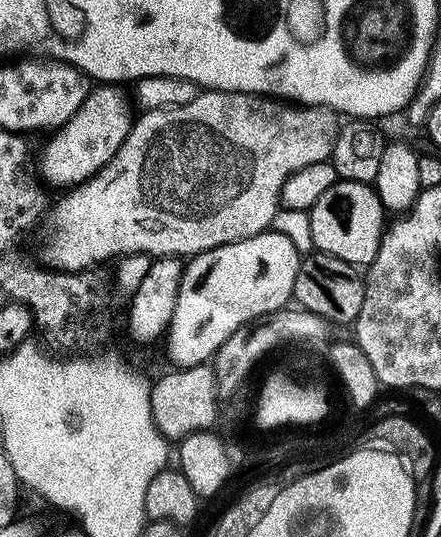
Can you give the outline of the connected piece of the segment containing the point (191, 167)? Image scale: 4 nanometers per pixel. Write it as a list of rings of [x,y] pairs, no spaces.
[[[201,90],[191,102],[174,108],[150,108],[142,111],[133,121],[133,129],[127,134],[123,146],[94,174],[90,180],[70,187],[64,193],[61,201],[54,203],[51,215],[48,217],[49,229],[45,232],[45,245],[41,248],[41,256],[46,265],[62,272],[83,272],[96,269],[104,260],[116,261],[126,256],[176,256],[188,258],[198,256],[212,248],[218,248],[231,242],[239,242],[243,238],[251,238],[255,234],[266,231],[276,218],[281,208],[281,191],[291,174],[303,170],[303,166],[311,166],[315,162],[326,162],[332,157],[337,133],[342,128],[342,121],[338,113],[330,108],[315,108],[312,106],[298,106],[293,102],[282,102],[277,98],[258,96],[252,92],[219,92],[216,90]]]

